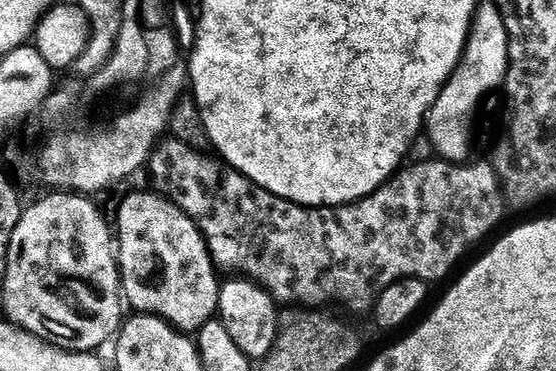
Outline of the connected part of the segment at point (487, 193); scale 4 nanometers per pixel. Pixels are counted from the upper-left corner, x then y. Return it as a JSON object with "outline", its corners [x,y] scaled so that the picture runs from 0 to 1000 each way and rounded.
{"outline":[[[309,369],[291,372],[268,410],[264,464],[268,461],[268,482],[275,491],[270,493],[273,512],[281,515],[284,526],[299,526],[309,547],[322,553],[322,563],[329,563],[329,574],[336,574],[336,585],[344,585],[344,596],[351,596],[351,606],[369,644],[376,690],[383,695],[383,717],[392,733],[412,730],[405,736],[417,736],[421,744],[455,755],[505,822],[540,822],[558,833],[577,833],[586,825],[583,817],[615,817],[617,825],[629,827],[635,838],[662,841],[669,830],[674,798],[714,752],[777,757],[777,752],[797,749],[820,714],[822,695],[856,644],[869,642],[892,606],[901,566],[910,566],[912,558],[901,520],[901,499],[894,488],[894,461],[887,453],[885,437],[815,437],[791,423],[757,423],[743,437],[750,439],[730,437],[716,450],[707,464],[707,474],[694,493],[683,493],[665,526],[655,526],[651,536],[642,536],[635,547],[624,547],[612,558],[554,558],[543,547],[516,542],[495,520],[473,509],[459,488],[451,488],[442,472],[430,466],[410,439],[399,434],[388,415],[358,396],[345,396]]]}

